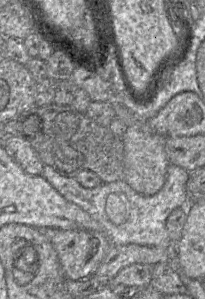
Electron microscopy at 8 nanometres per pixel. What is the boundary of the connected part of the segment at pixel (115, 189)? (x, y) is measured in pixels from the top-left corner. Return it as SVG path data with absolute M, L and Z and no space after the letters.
M170 164L163 187L153 196L137 193L123 179L101 183L95 188L85 188L76 178L62 176L51 166L46 165L44 165L42 176L61 195L80 206L95 219L112 245L137 244L163 248L169 251L169 262L175 263L175 244L168 236L166 220L174 209L188 206L186 184L189 172L185 169Z

